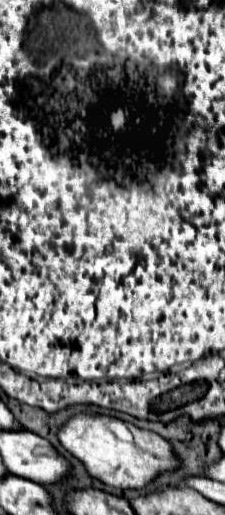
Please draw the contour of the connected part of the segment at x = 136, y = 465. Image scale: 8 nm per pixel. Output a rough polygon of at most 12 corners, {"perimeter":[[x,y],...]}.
{"perimeter":[[78,413],[58,441],[90,477],[140,489],[176,467],[158,433]]}

